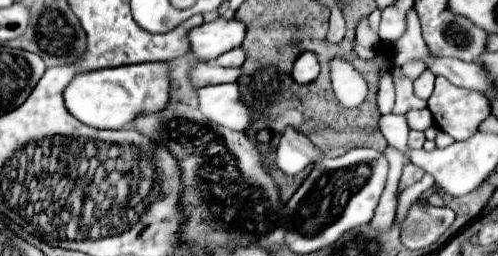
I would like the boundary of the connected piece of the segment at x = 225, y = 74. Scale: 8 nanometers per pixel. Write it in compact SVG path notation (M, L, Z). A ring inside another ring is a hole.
M204 62L196 66L192 80L196 86L210 86L210 84L236 82L240 76L242 76L242 68L220 68L216 64Z

